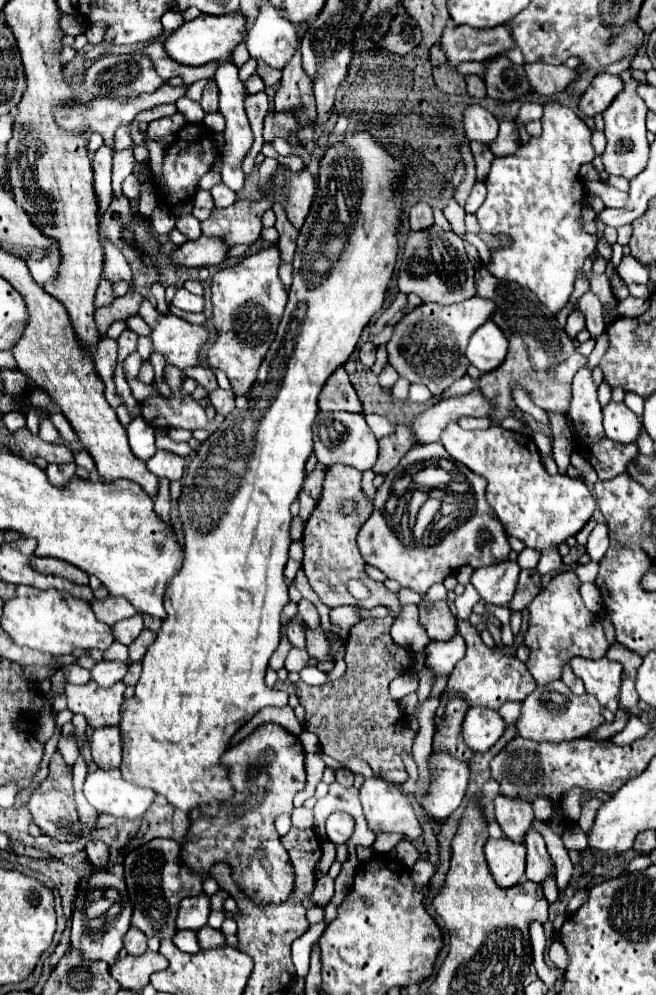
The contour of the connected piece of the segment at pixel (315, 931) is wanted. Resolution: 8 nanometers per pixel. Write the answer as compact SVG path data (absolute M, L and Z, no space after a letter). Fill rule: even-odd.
M319 922L315 926L311 926L301 938L297 938L293 942L293 964L297 968L297 976L305 978L307 972L309 972L309 954L311 954L311 946L313 942L323 934L325 930L325 924Z

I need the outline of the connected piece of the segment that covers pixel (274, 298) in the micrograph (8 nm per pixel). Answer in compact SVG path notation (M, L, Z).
M269 246L267 250L259 250L243 262L227 266L213 276L211 302L213 322L215 328L219 328L219 338L209 350L207 364L227 374L237 396L247 394L257 380L259 364L275 340L275 332L287 304L287 290L283 288L277 274L279 264L281 260L277 246Z

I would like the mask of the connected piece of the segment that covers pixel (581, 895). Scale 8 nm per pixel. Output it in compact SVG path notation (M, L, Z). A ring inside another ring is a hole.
M588 887L579 889L579 891L569 901L567 908L566 908L567 913L574 913L581 907L581 905L587 899L587 896L588 896L587 891L588 891Z

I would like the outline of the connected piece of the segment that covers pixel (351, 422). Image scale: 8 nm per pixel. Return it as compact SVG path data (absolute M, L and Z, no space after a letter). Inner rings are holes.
M329 412L321 418L333 418L339 420L347 430L341 438L341 442L325 444L319 438L319 428L315 430L315 456L321 464L343 464L359 468L361 472L369 470L377 460L377 438L369 430L363 414L351 414L351 412Z

